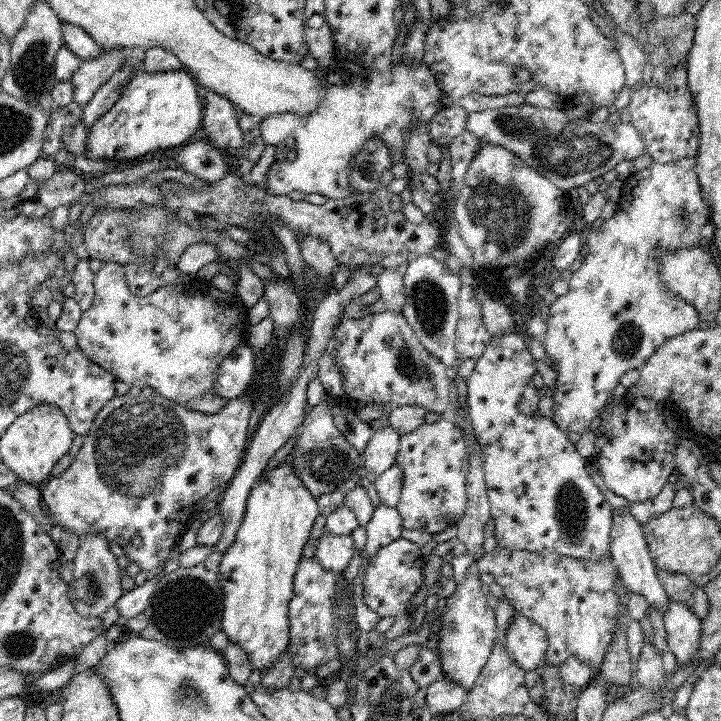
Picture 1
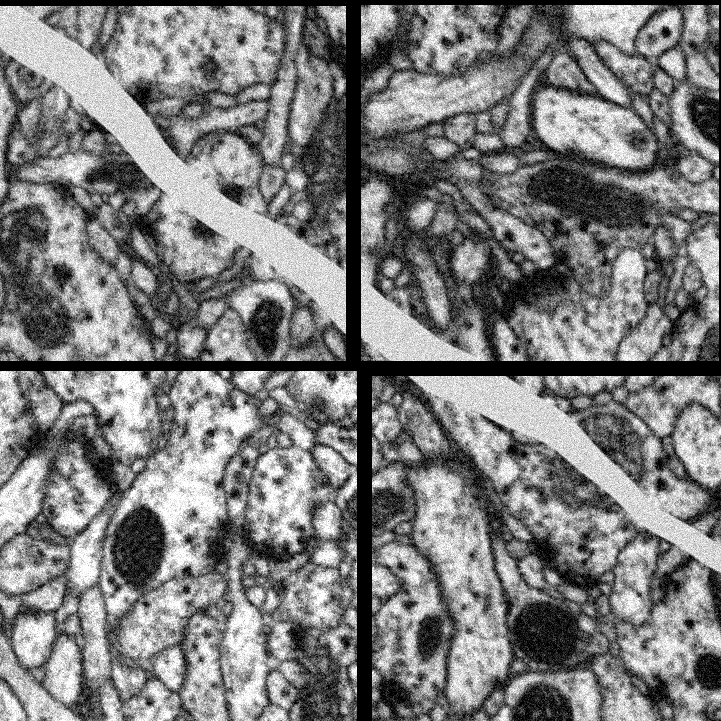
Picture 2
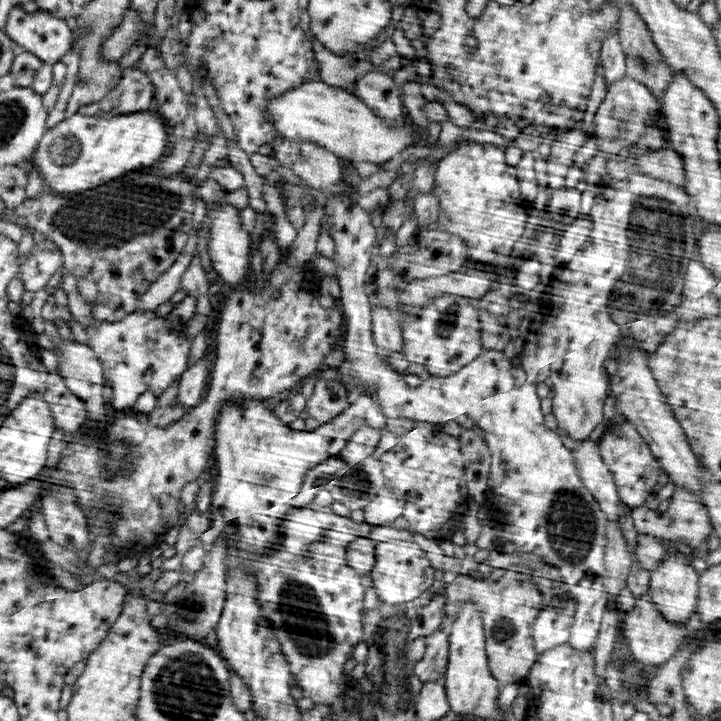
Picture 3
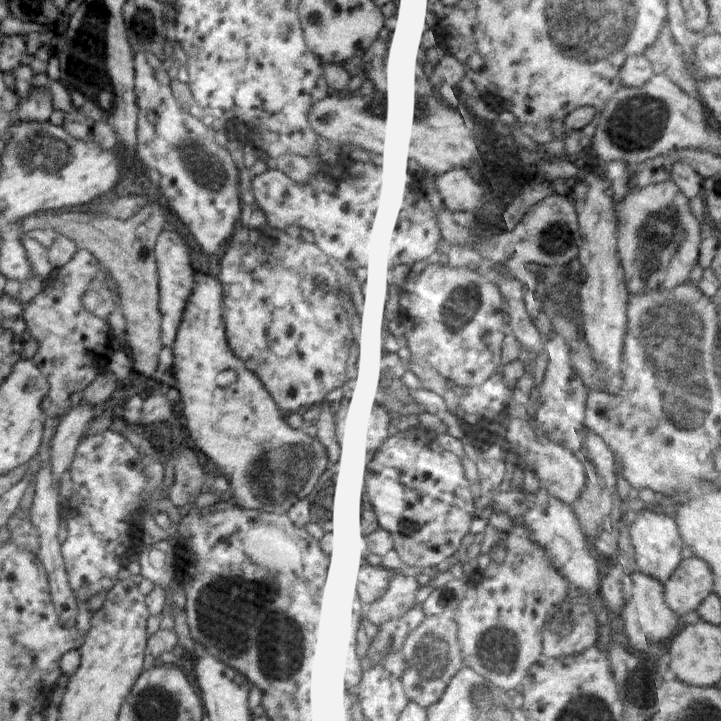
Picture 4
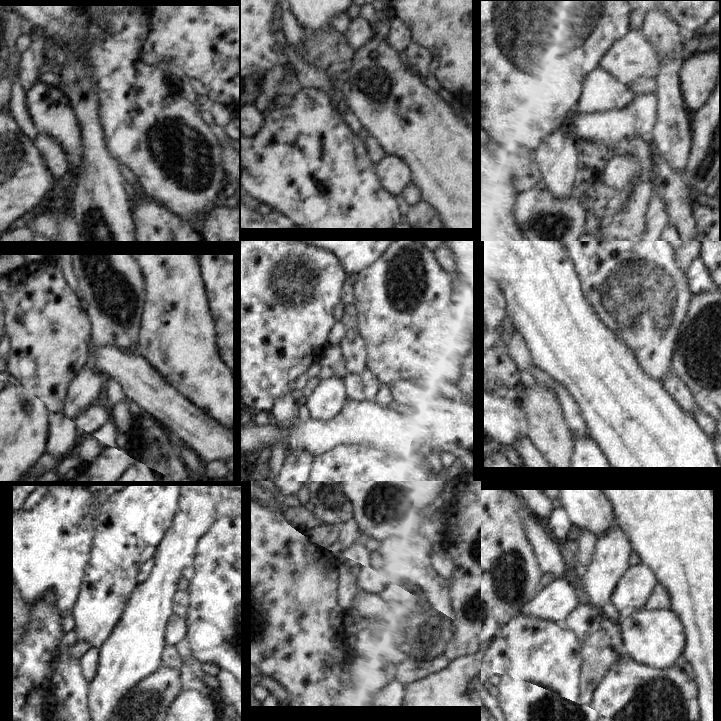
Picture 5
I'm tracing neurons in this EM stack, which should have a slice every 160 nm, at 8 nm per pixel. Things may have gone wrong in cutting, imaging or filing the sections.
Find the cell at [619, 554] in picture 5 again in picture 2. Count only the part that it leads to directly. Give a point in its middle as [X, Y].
[63, 678]

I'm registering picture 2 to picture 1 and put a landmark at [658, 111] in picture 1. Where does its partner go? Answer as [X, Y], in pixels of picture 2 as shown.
[35, 131]

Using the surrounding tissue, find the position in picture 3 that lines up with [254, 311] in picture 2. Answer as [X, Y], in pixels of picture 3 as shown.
[429, 299]

